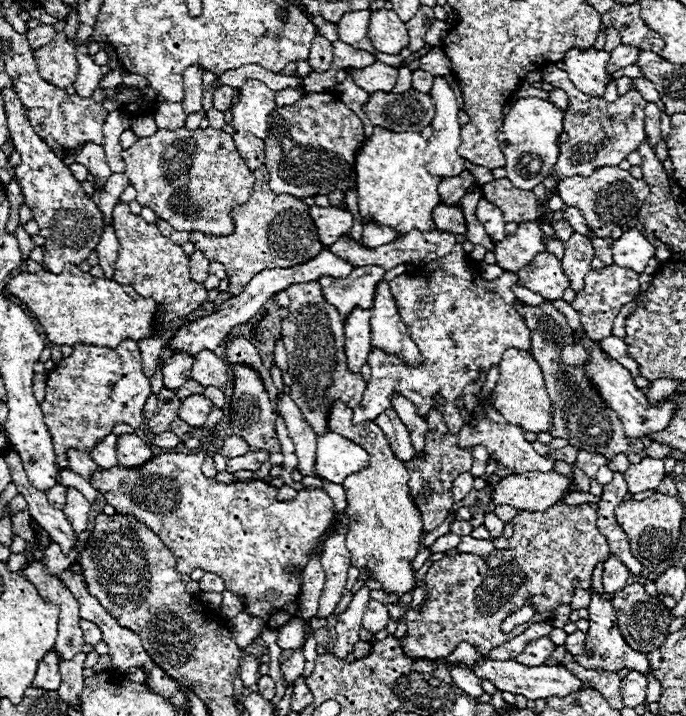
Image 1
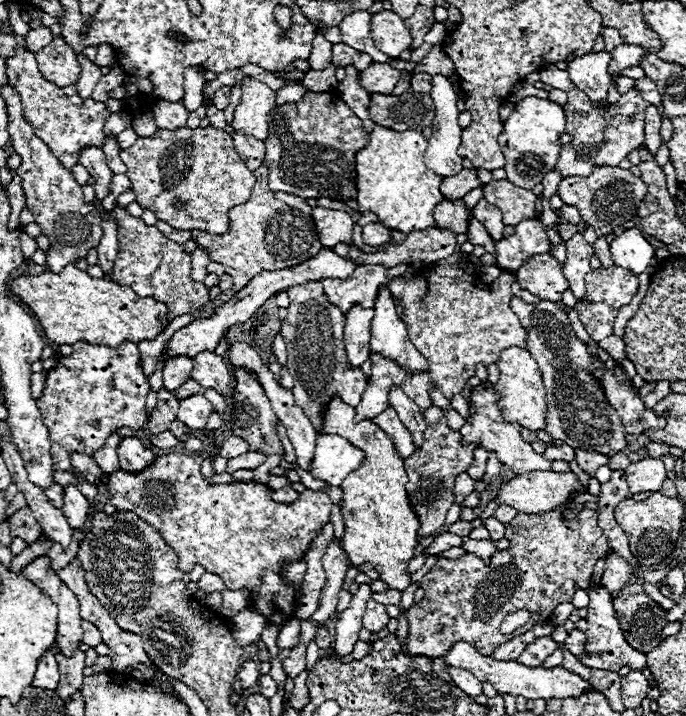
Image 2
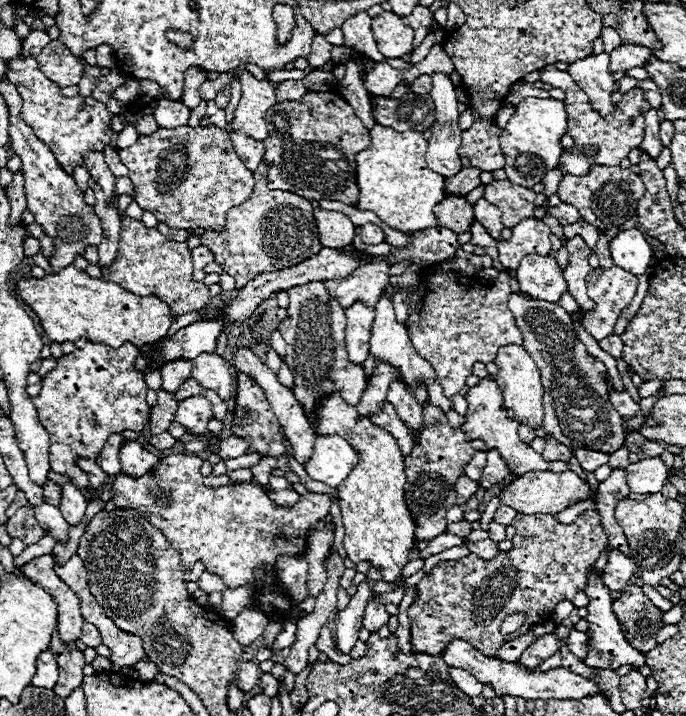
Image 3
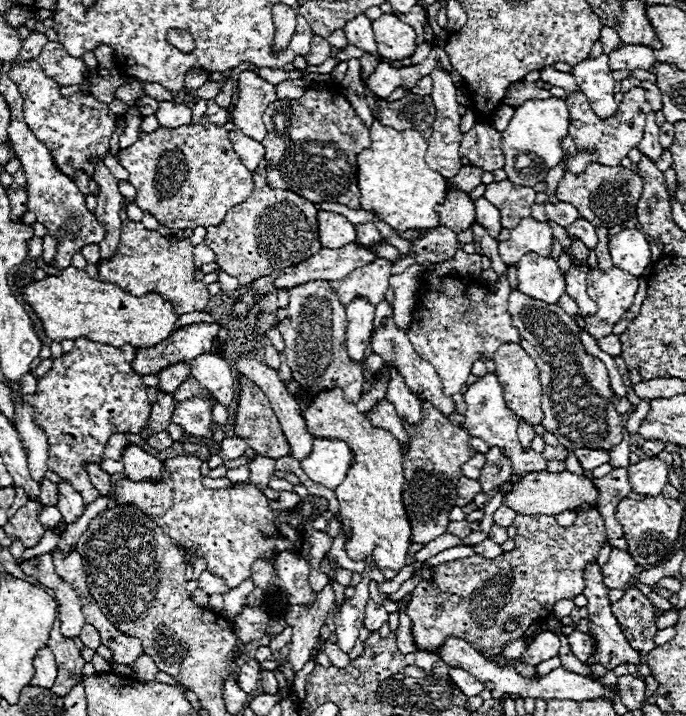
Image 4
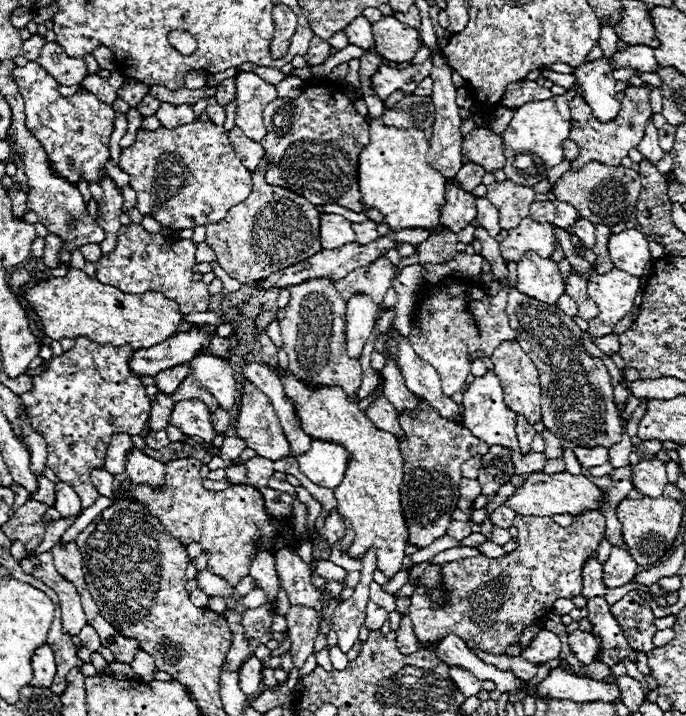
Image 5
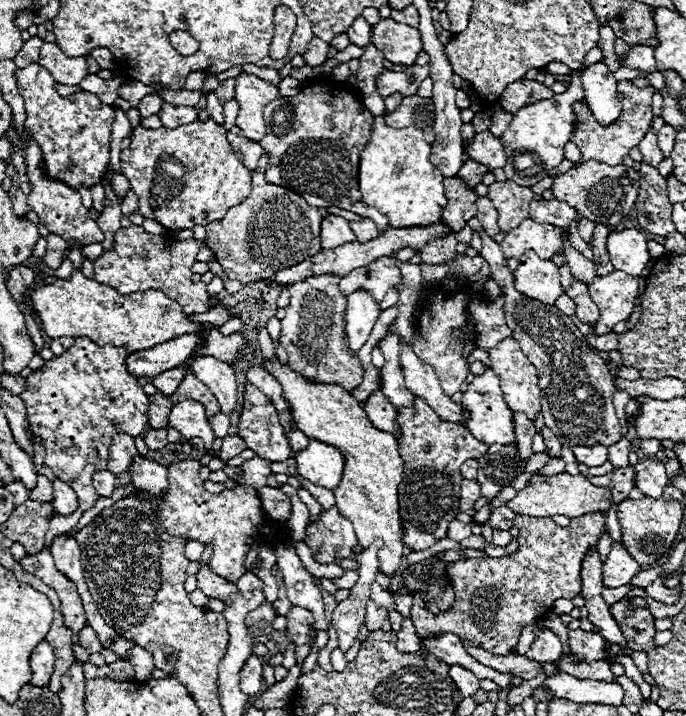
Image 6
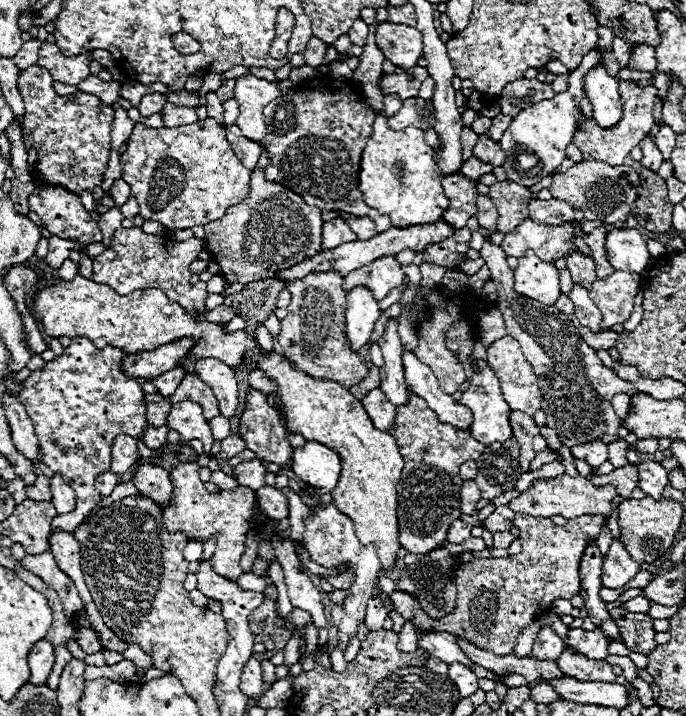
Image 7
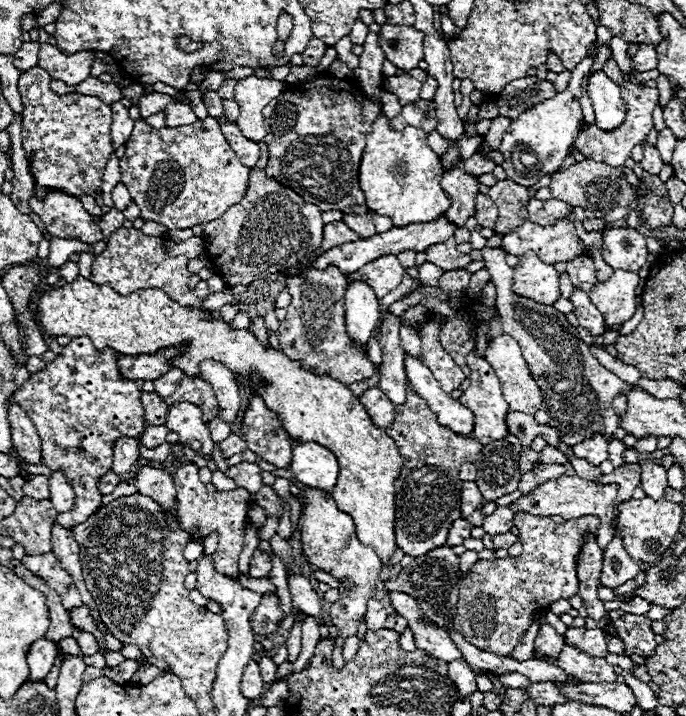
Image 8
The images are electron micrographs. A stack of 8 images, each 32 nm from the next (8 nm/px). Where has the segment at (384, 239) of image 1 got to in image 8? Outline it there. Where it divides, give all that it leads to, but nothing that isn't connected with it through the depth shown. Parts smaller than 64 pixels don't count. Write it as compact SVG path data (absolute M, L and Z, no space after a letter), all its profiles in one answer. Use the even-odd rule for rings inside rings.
M344 214L344 222L356 232L360 234L360 238L370 238L376 234L374 230L374 222L370 214Z

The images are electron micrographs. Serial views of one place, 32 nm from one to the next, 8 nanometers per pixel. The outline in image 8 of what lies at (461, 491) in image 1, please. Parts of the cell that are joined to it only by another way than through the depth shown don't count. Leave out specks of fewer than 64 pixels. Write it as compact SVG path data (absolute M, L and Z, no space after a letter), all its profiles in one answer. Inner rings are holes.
M464 482L462 484L462 492L460 492L460 502L462 502L462 516L470 516L478 504L482 502L482 494L476 486L476 482Z

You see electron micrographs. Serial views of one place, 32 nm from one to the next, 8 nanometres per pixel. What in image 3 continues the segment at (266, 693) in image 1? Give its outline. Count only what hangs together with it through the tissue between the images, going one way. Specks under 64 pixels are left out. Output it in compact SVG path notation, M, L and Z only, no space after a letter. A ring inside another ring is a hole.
M262 674L260 688L262 688L262 694L266 694L266 696L276 696L278 694L278 682L270 674Z

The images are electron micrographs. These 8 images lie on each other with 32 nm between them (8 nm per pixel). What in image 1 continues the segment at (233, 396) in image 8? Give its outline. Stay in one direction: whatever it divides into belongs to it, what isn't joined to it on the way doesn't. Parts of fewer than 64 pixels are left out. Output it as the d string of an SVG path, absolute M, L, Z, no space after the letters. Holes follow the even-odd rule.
M202 350L194 356L192 380L200 382L202 386L216 386L216 388L224 390L224 386L228 384L228 378L230 378L228 366L214 352Z

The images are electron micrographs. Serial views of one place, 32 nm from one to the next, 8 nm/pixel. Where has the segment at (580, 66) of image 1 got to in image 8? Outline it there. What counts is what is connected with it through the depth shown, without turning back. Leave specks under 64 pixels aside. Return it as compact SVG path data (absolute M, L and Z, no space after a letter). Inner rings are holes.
M596 70L588 78L588 96L594 106L596 126L604 130L614 130L626 116L624 100L620 96L620 86L606 76L604 70Z

